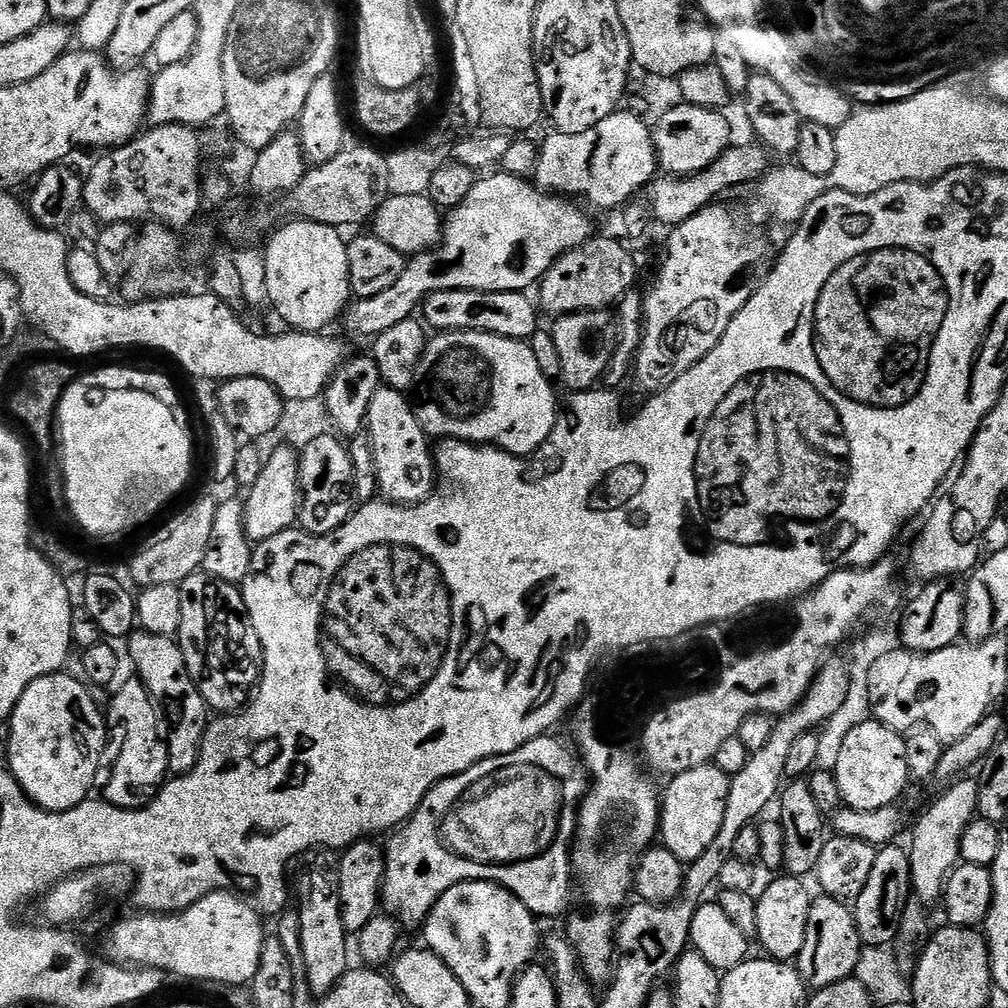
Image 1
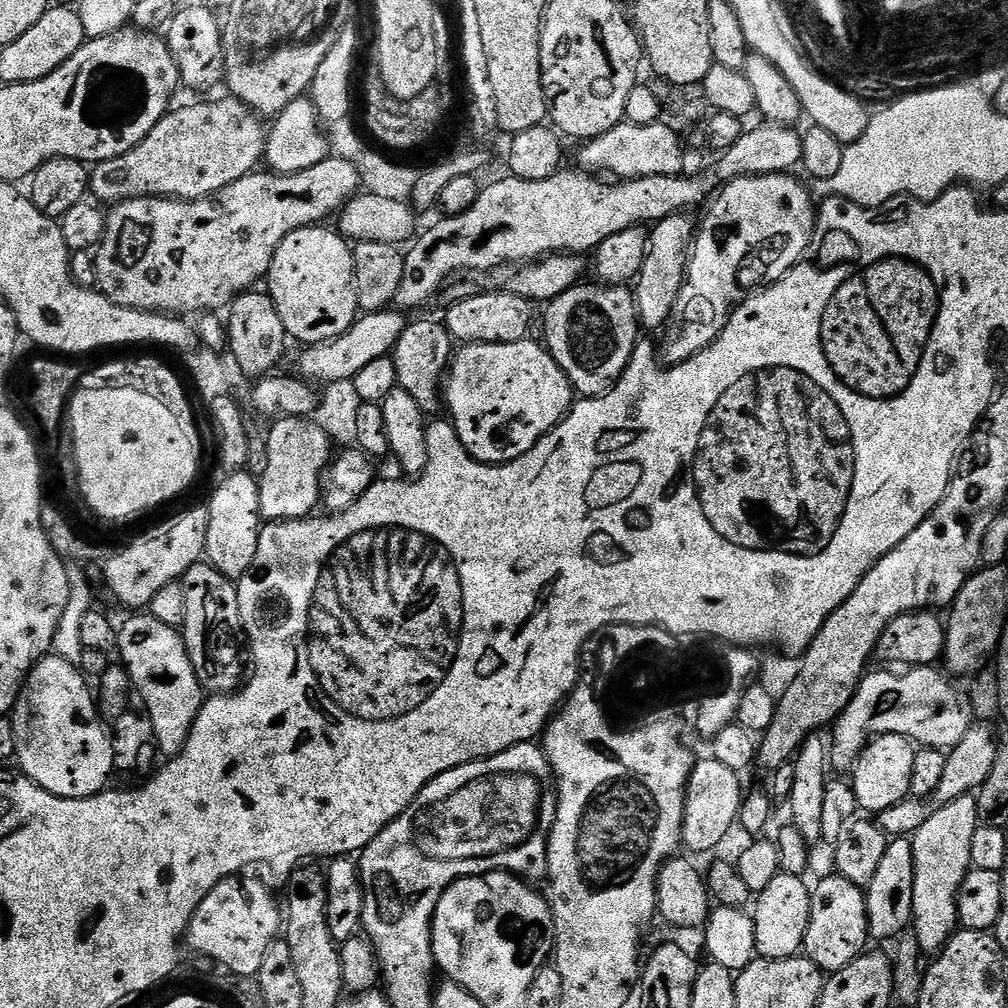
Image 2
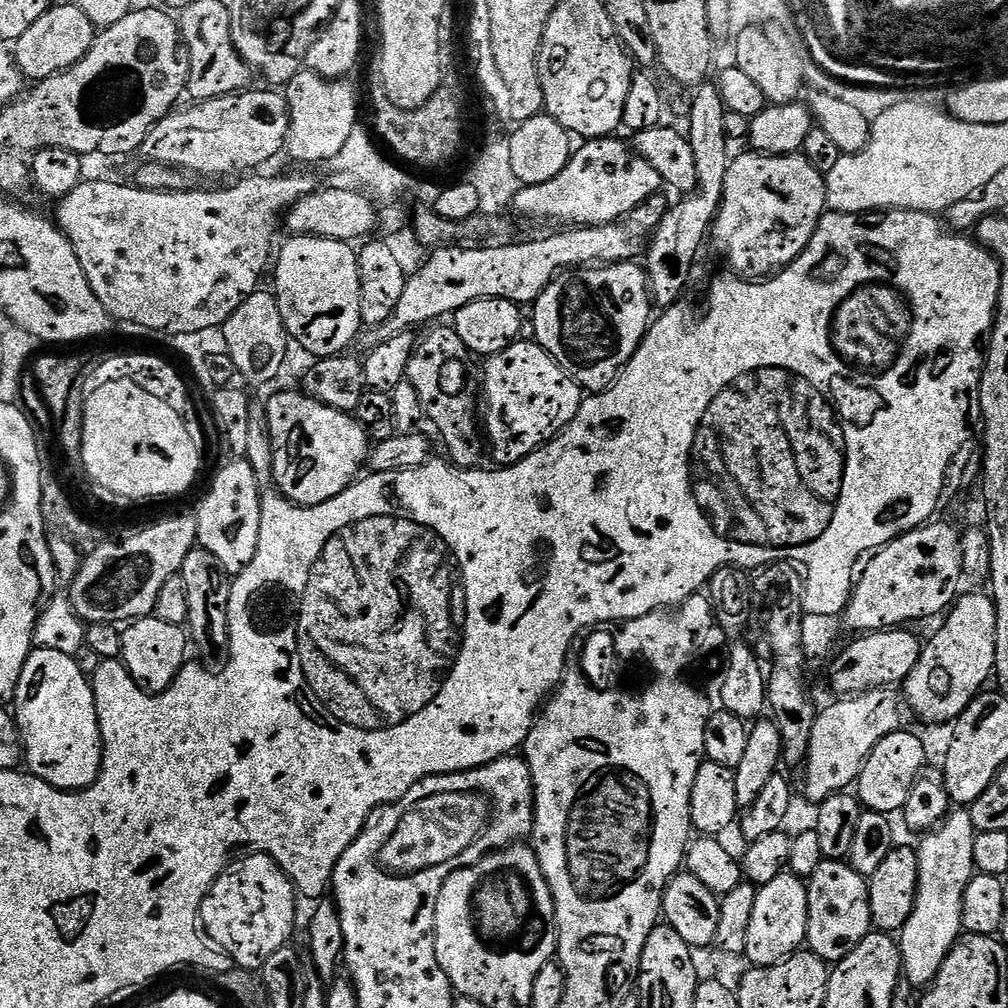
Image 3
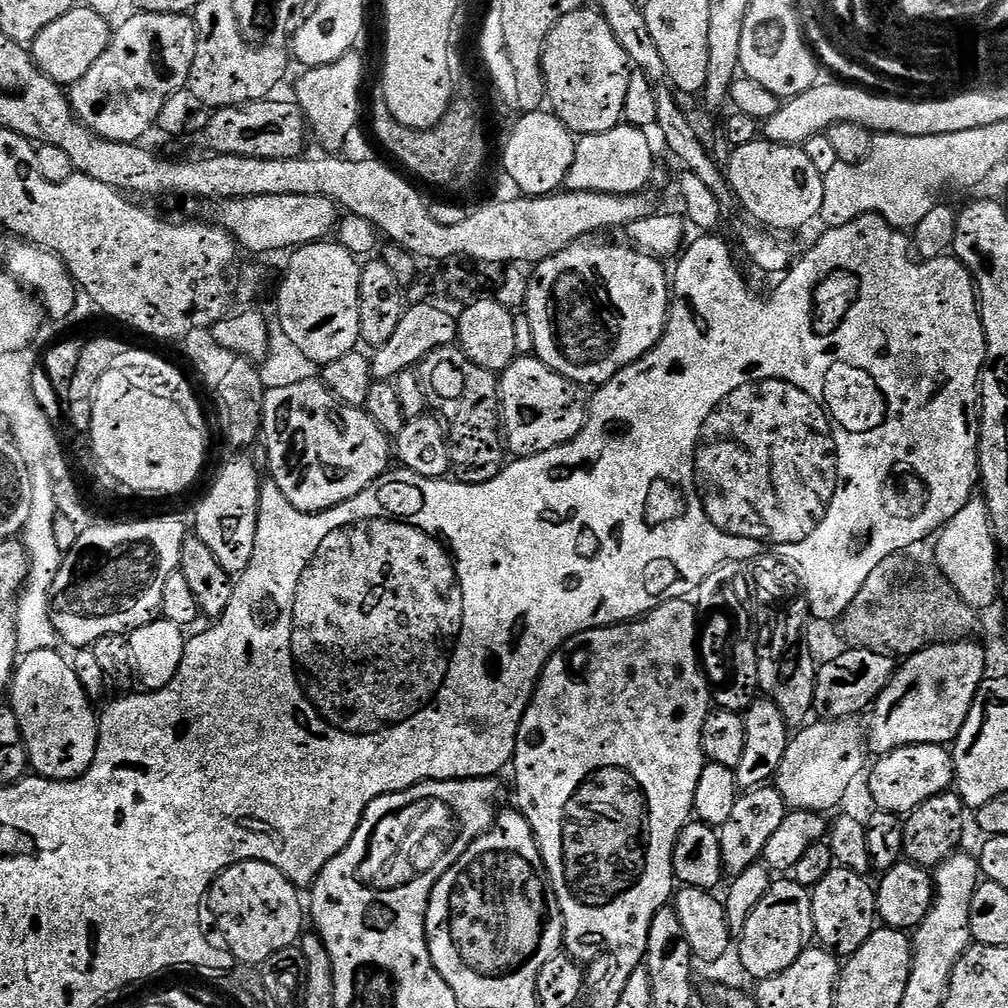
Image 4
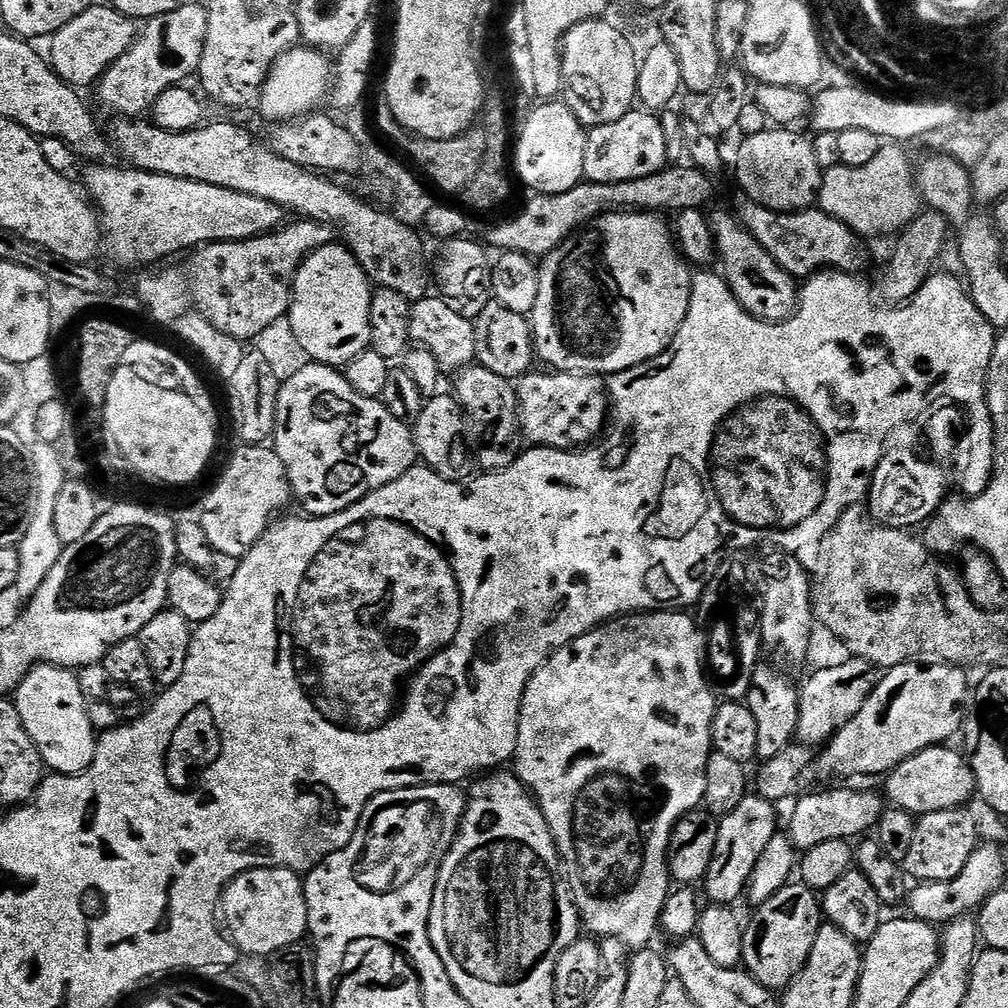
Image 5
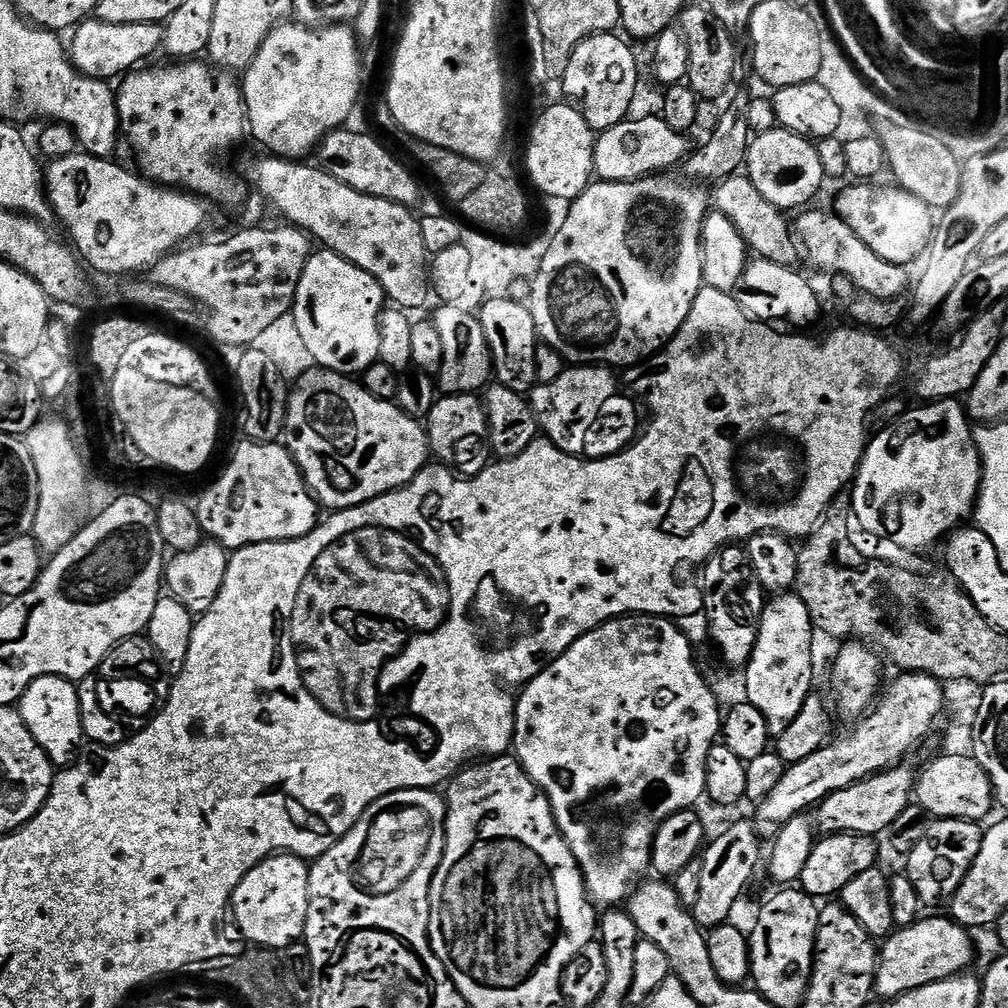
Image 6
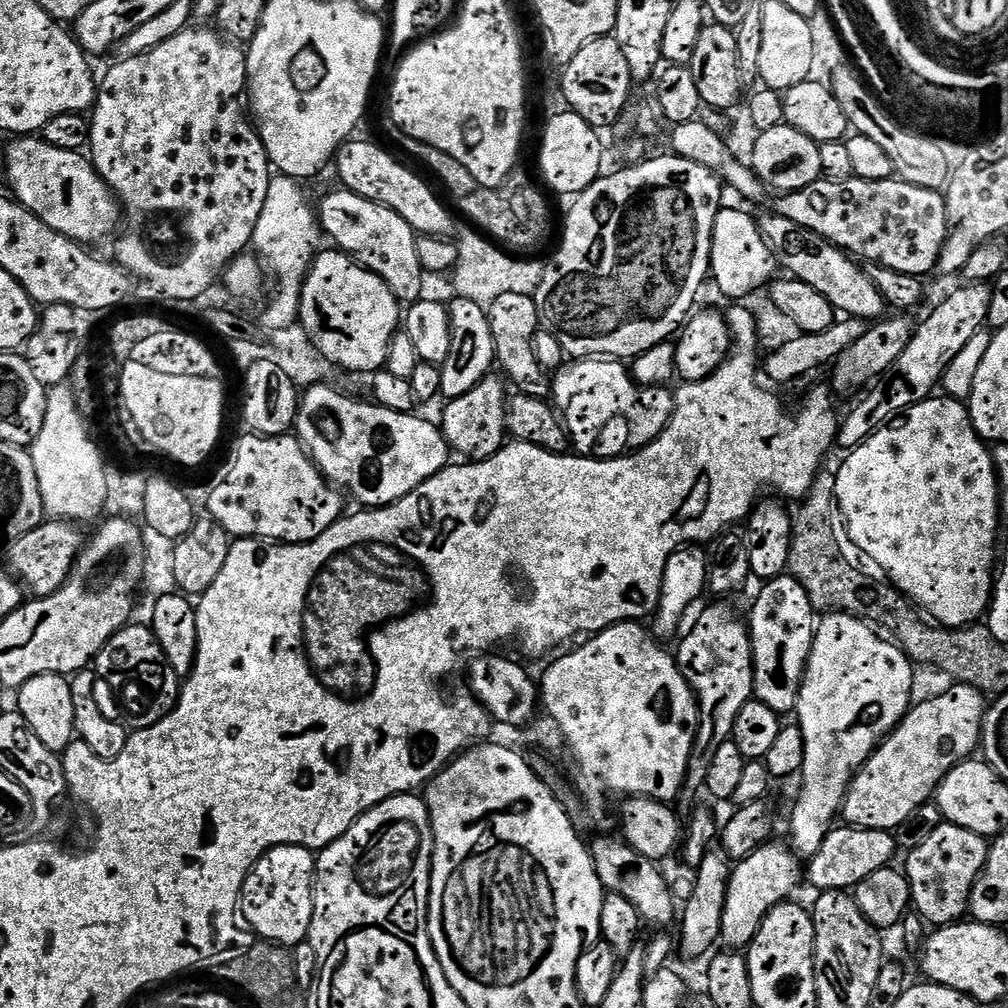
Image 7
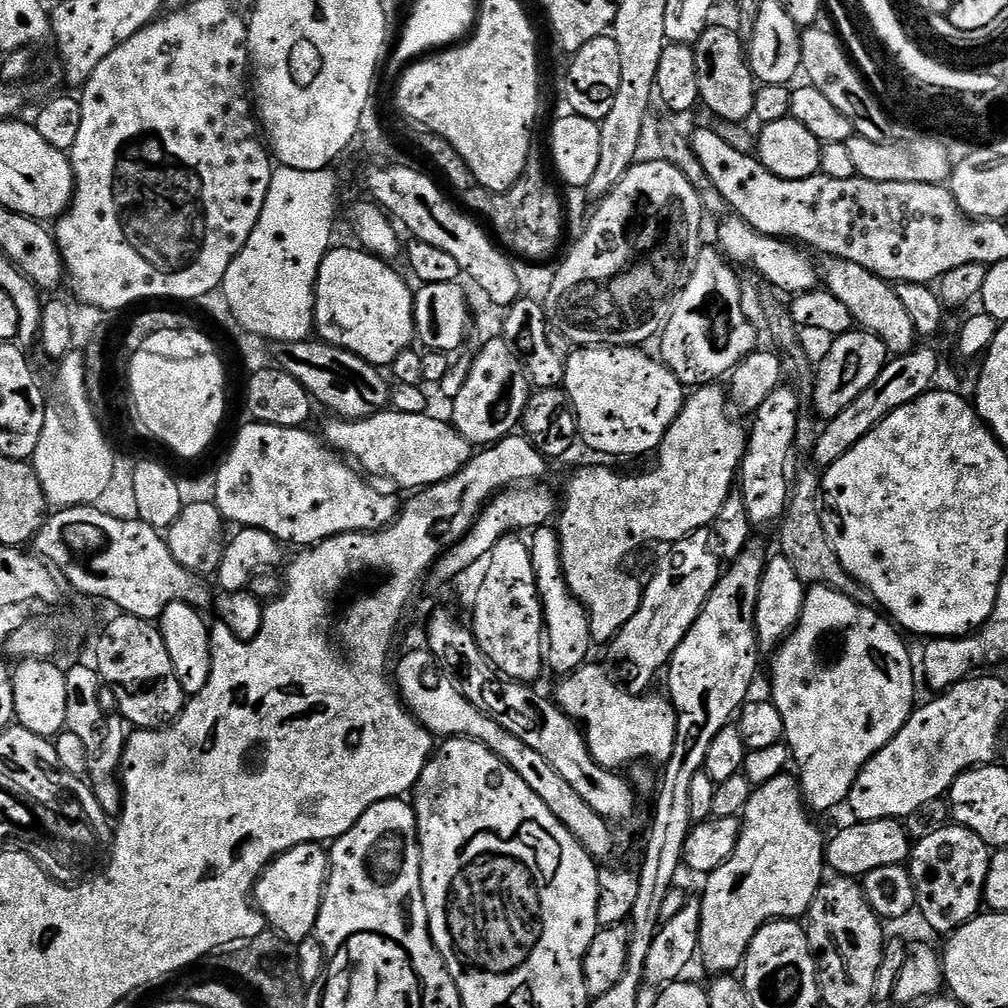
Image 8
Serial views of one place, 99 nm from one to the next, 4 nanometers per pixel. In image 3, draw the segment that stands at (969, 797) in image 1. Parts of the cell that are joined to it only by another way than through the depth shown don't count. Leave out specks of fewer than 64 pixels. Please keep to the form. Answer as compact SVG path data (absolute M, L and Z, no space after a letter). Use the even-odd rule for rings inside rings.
M952 810L938 827L918 844L920 874L916 891L916 909L898 933L902 972L916 990L927 989L942 970L950 950L961 939L964 926L964 895L977 871L974 848L978 833L971 811Z

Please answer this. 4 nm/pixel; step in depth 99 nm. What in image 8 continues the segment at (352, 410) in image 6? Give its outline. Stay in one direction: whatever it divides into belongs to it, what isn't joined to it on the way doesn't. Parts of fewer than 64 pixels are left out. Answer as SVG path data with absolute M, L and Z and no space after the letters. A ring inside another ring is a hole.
M385 410L364 419L328 420L324 424L322 436L329 448L355 462L369 477L385 476L400 488L423 490L431 484L441 484L443 480L457 476L474 455L474 446L447 419L444 420L435 420L432 414L402 414L395 410Z

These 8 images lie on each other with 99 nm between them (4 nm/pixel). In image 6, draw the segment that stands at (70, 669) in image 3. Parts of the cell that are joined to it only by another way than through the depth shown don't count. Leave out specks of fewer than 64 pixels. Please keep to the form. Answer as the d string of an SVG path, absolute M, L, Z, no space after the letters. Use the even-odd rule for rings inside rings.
M60 676L38 678L24 692L18 705L18 711L20 717L26 722L30 734L34 734L38 746L46 750L53 765L67 766L77 759L81 751L80 740L85 739L85 734L82 730L76 684L73 681L64 680Z

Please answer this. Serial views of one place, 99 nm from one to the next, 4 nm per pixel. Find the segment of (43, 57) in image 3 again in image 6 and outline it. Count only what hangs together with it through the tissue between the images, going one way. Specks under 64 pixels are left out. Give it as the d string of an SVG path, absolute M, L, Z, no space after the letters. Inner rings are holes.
M89 18L84 23L77 24L71 36L72 44L70 40L67 49L73 68L95 80L112 82L139 69L145 62L151 61L148 59L155 52L161 51L164 43L164 24L134 22L134 26L114 26L104 20Z

